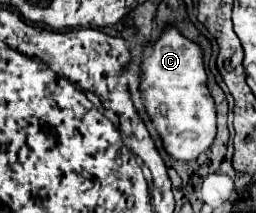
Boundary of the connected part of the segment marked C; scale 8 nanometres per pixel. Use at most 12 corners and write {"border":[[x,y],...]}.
{"border":[[168,27],[140,91],[164,149],[196,159],[216,137],[202,51]]}

